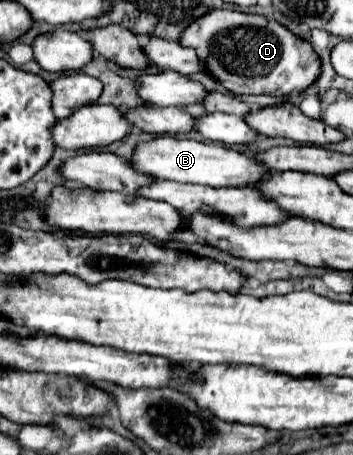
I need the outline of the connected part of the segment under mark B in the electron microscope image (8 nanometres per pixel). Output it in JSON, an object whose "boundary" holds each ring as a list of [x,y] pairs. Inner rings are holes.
{"boundary":[[[158,136],[148,142],[138,142],[128,160],[130,160],[130,166],[136,168],[136,172],[148,174],[152,178],[204,184],[212,188],[250,186],[258,182],[264,176],[264,172],[268,172],[266,166],[258,164],[254,158],[242,152],[236,152],[218,144],[204,144],[198,140],[178,140],[174,136]]]}

